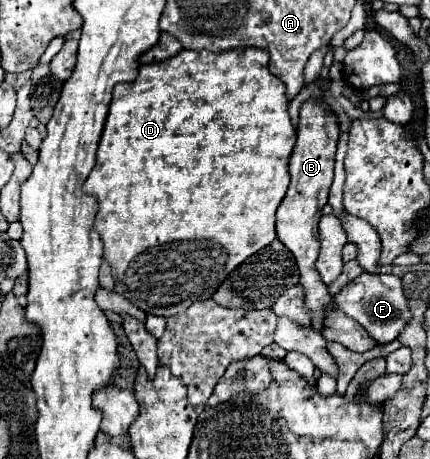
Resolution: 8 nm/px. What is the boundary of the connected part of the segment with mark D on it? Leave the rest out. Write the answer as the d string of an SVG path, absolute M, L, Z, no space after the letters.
M181 49L175 57L141 65L139 75L131 83L117 83L113 89L113 101L109 107L109 115L105 121L105 129L97 149L97 163L83 183L83 191L93 195L99 201L99 211L95 215L93 229L99 233L103 241L103 259L109 261L111 273L115 279L115 293L123 295L135 307L143 309L147 315L171 317L185 311L195 301L209 299L219 283L249 255L267 247L275 235L275 211L283 201L289 187L289 157L293 153L293 145L297 141L295 127L291 125L287 107L289 101L285 97L285 85L267 71L269 55L263 49L231 49L225 53L211 51L187 51Z

